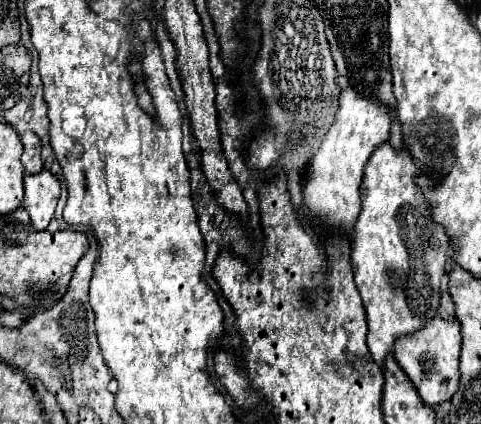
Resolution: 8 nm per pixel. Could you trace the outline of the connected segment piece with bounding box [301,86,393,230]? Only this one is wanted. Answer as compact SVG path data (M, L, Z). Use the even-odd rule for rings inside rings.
M347 86L339 94L339 110L325 140L311 162L311 176L303 188L303 210L307 218L319 218L321 222L337 228L351 230L359 212L359 186L363 180L363 168L373 150L389 140L391 114L385 104L379 104L371 96L359 94L353 86Z

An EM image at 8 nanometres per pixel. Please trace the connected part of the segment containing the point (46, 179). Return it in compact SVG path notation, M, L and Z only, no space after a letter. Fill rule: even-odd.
M49 170L25 174L23 208L29 212L35 230L47 230L59 200L59 192L59 180Z

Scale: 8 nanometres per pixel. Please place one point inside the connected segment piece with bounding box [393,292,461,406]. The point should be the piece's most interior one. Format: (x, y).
(430, 358)

